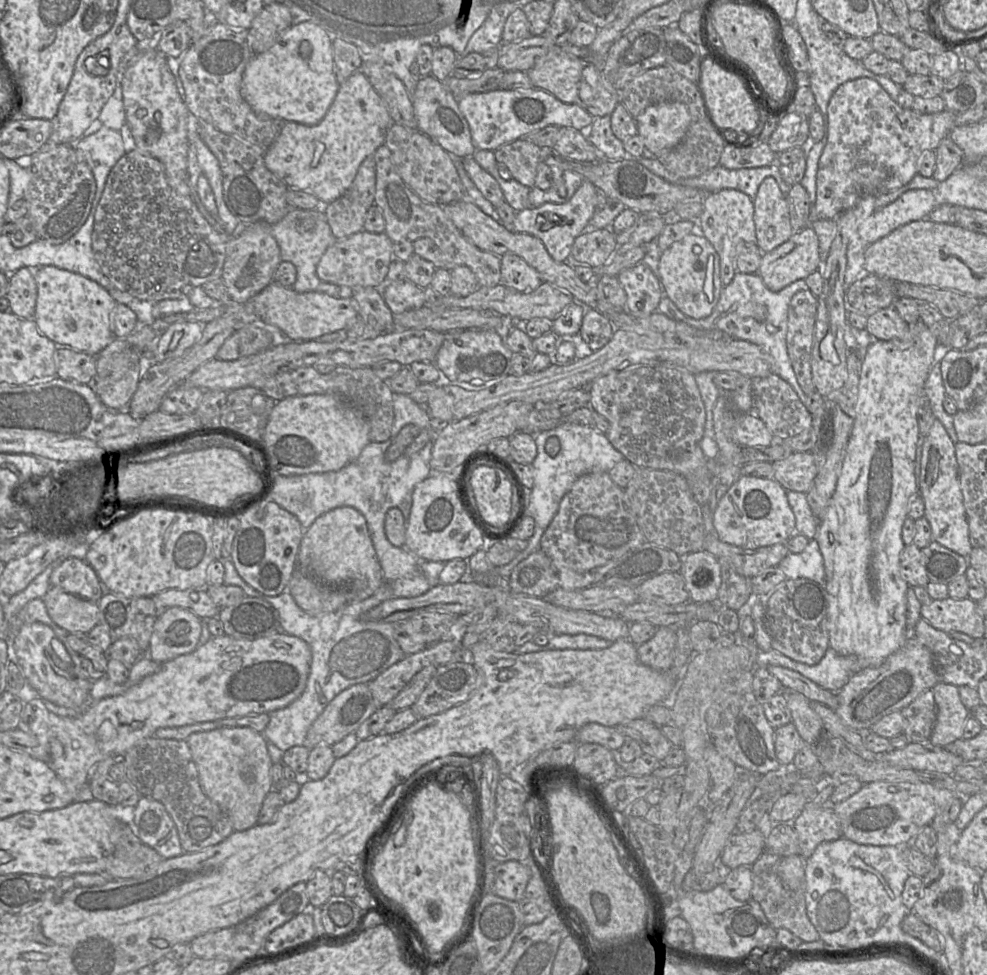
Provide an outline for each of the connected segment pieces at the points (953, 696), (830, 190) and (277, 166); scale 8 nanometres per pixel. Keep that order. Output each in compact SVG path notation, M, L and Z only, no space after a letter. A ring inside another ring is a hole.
M938 682L931 690L936 704L936 722L929 742L943 747L962 738L970 711L961 702L957 686Z
M860 77L841 84L831 96L827 106L828 138L818 162L816 175L816 201L814 205L811 204L809 224L816 219L836 219L841 213L853 207L865 196L881 195L906 185L918 173L918 165L923 153L928 150L935 150L940 141L944 137L949 136L949 132L954 127L955 117L956 114L947 109L934 114L925 114L916 112L911 108L902 108L889 96L877 81L871 78Z
M357 71L340 84L334 101L324 118L315 125L293 121L285 123L275 141L264 153L266 167L288 188L304 190L316 196L322 205L338 199L352 184L363 160L373 155L386 138L388 128L394 124L384 100L375 91L367 76Z

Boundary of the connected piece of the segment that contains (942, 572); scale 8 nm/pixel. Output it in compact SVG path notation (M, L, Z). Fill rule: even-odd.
M934 540L921 551L927 576L931 582L948 584L965 574L969 567L967 558Z

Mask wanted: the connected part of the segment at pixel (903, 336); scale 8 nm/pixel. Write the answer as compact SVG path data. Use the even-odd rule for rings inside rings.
M894 308L881 309L867 318L867 331L877 340L911 343L912 330Z

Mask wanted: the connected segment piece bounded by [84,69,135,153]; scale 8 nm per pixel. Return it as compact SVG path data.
M119 69L117 72L117 85L112 96L109 98L97 120L85 132L84 136L97 132L102 127L116 130L121 133L128 152L135 150L134 139L131 128L126 119L126 113L123 104L122 87L120 84Z

